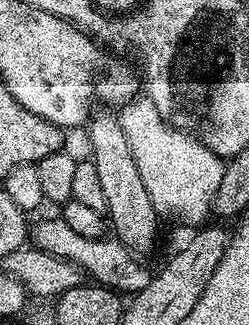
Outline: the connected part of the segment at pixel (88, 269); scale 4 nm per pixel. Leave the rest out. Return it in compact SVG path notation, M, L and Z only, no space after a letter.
M61 216L43 218L36 226L34 223L33 245L37 250L44 250L53 256L61 256L61 260L69 260L74 266L79 267L84 275L91 277L92 274L95 277L92 279L98 285L105 286L108 290L114 290L123 296L134 296L137 292L141 292L141 288L145 288L145 284L149 284L153 276L153 270L150 270L145 263L138 262L139 258L118 238L81 236L81 232L73 232L73 228L69 228L69 224L65 224Z

